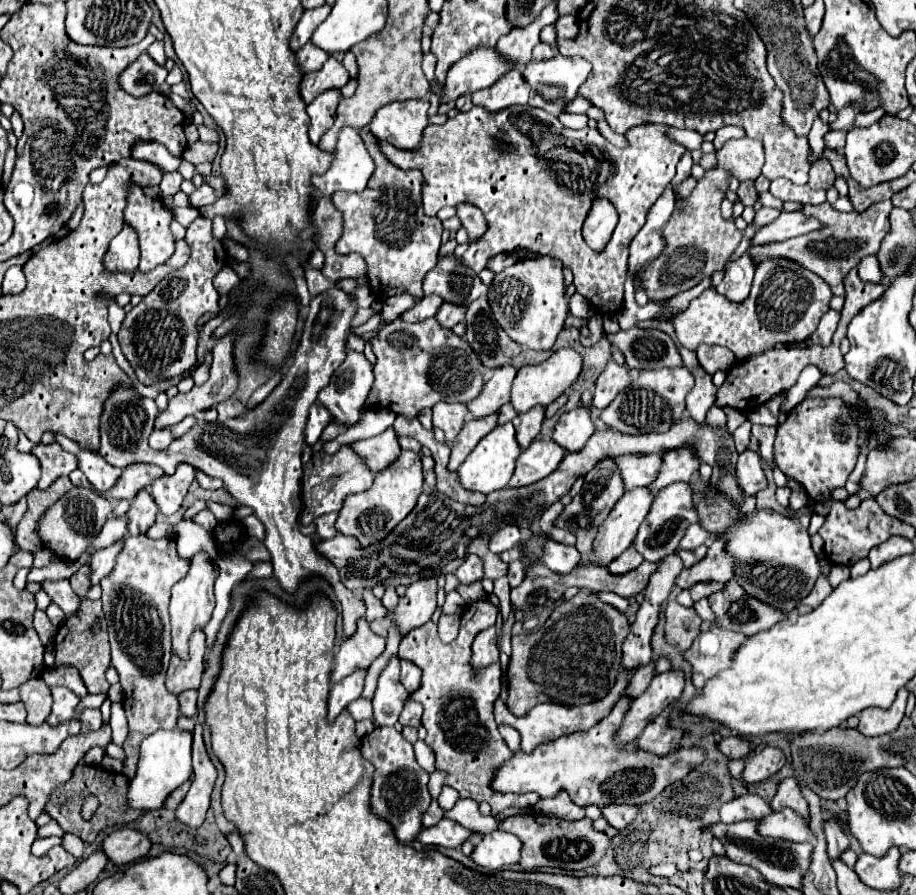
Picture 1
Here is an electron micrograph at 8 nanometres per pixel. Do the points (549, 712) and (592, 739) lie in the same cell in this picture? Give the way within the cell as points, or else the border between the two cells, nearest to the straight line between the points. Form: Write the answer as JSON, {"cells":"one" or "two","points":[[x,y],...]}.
{"cells":"two","points":[[534,749],[539,744],[557,740],[561,736],[570,736],[577,732],[590,730],[595,724],[598,724],[598,721],[608,716],[614,706]]}

